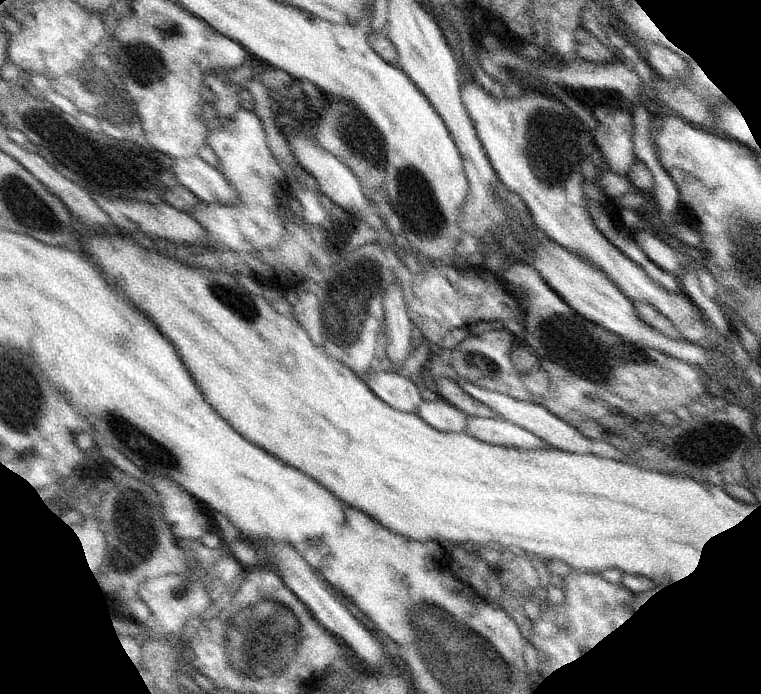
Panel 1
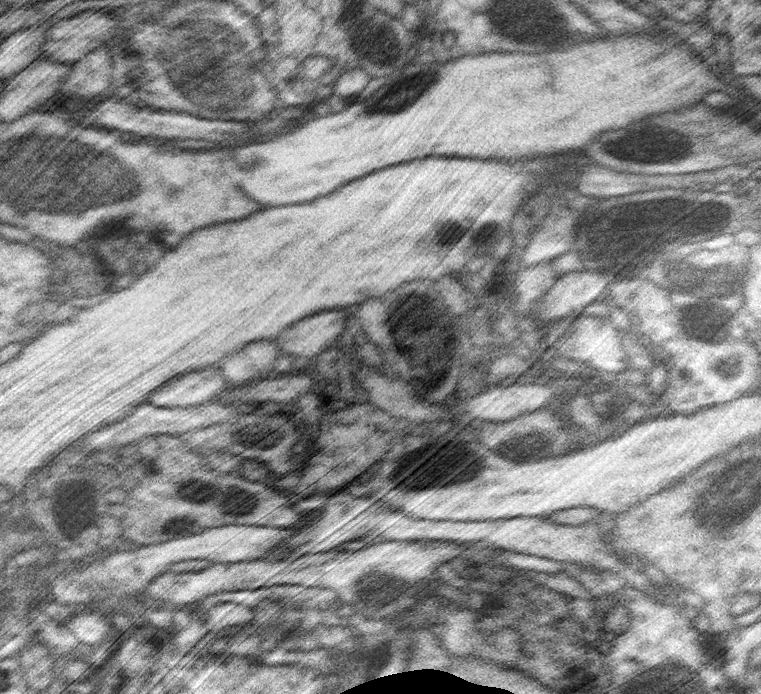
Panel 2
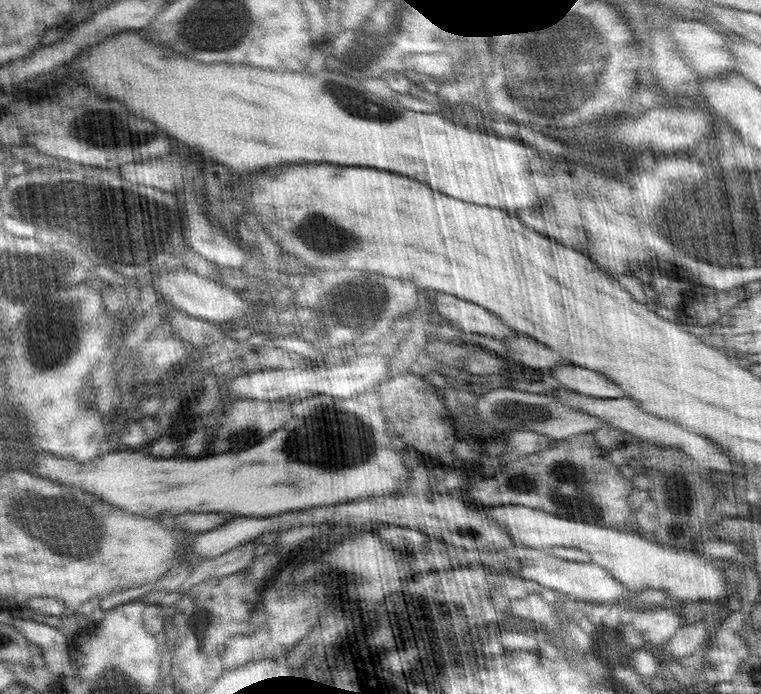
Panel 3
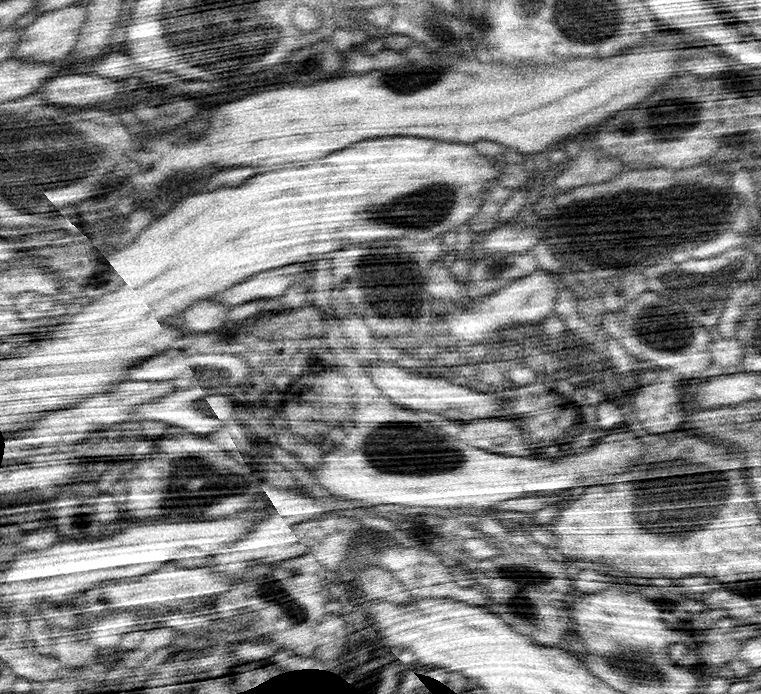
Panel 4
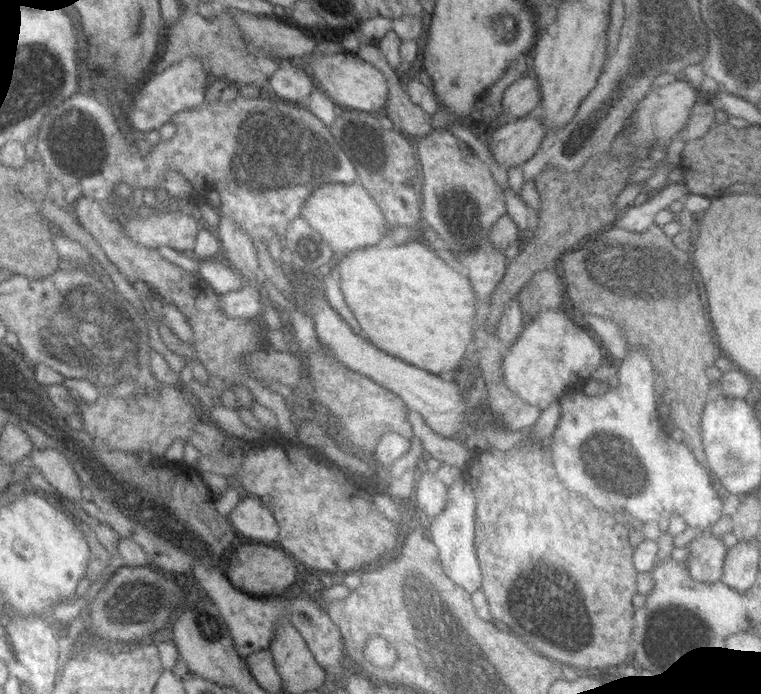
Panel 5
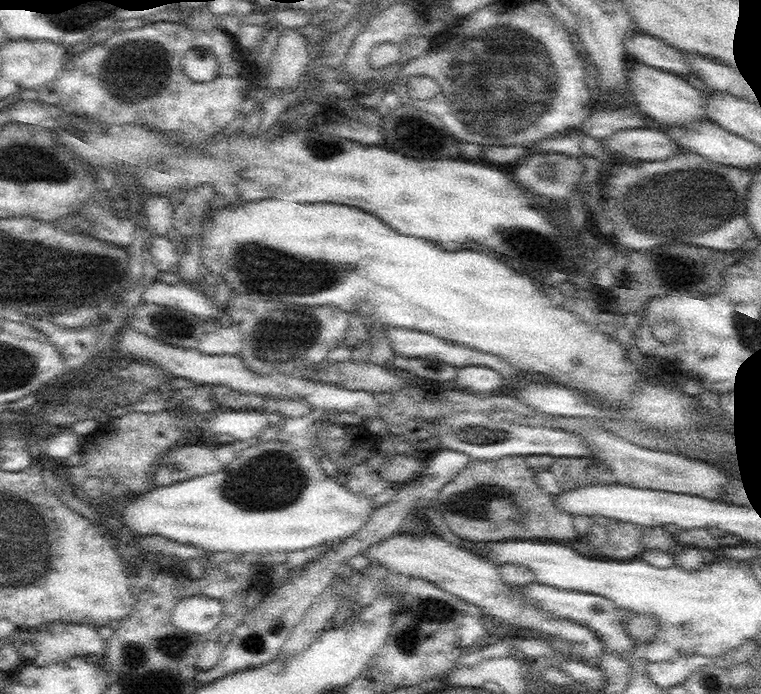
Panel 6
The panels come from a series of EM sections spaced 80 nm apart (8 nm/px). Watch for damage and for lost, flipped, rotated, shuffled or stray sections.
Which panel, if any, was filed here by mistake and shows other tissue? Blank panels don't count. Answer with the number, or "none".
5

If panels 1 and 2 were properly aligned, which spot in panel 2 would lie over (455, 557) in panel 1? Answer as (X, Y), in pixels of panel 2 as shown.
(149, 248)

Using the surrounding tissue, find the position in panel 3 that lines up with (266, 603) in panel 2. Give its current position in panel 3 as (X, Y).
(490, 591)

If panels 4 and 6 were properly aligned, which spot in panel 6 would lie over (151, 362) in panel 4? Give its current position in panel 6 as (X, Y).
(544, 393)

